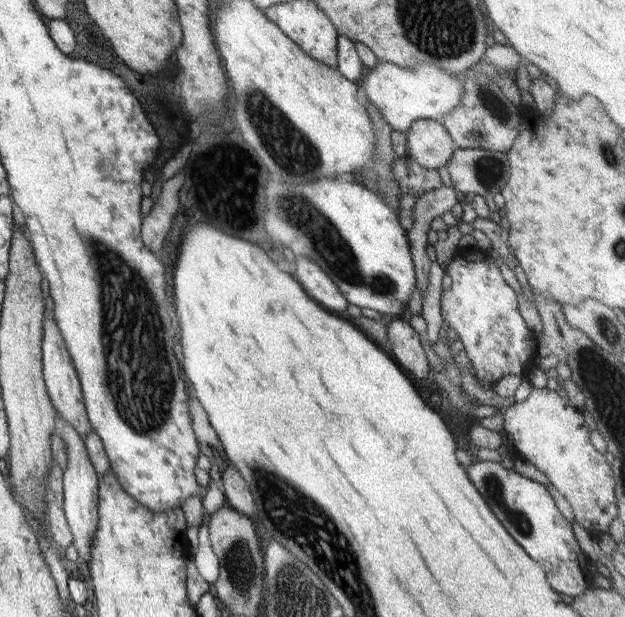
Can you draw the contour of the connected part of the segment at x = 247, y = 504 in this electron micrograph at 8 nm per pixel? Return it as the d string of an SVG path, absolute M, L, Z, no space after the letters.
M234 465L223 466L222 484L227 505L244 515L252 516L256 510L252 491Z

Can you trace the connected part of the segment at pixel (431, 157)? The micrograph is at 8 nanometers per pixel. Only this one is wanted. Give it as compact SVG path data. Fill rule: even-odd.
M420 119L414 121L407 133L407 153L427 169L448 165L458 148L450 133L440 120Z

